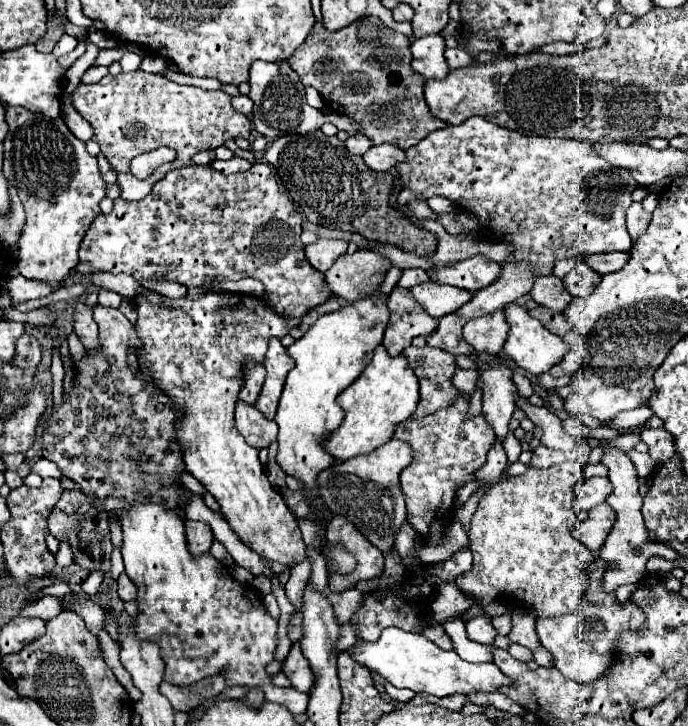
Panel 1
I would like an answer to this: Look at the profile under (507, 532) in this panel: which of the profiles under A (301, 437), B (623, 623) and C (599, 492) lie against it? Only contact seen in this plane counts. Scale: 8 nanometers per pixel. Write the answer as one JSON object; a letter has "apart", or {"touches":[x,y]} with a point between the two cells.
{"A":"apart","B":{"touches":[580,595]},"C":{"touches":[574,492]}}

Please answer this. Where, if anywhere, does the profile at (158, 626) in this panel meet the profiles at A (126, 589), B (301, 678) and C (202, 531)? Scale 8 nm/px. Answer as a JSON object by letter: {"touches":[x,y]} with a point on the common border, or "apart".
{"A":{"touches":[133,584]},"B":{"touches":[299,690]},"C":{"touches":[187,543]}}

